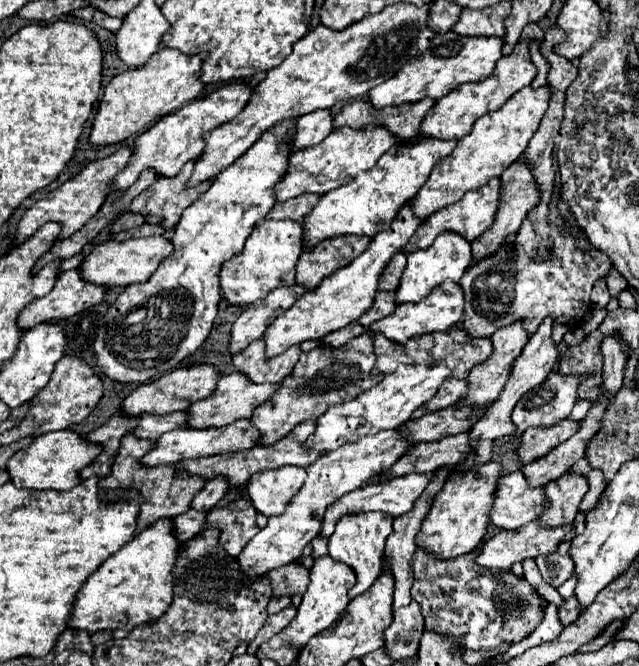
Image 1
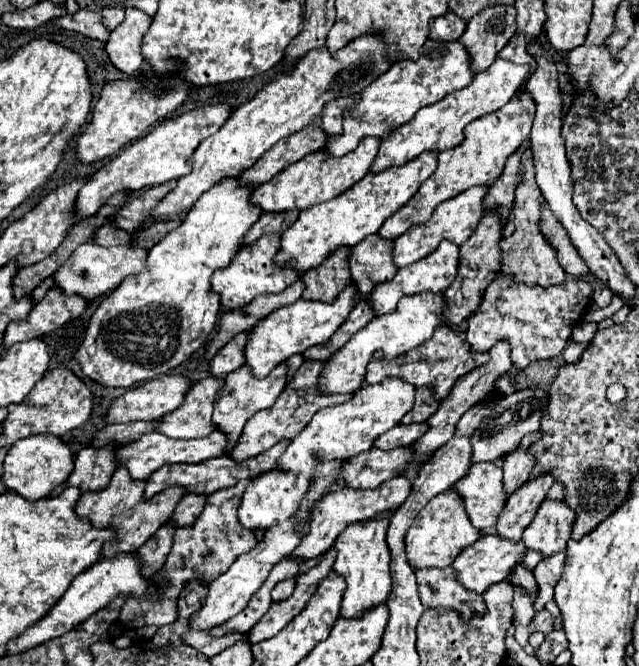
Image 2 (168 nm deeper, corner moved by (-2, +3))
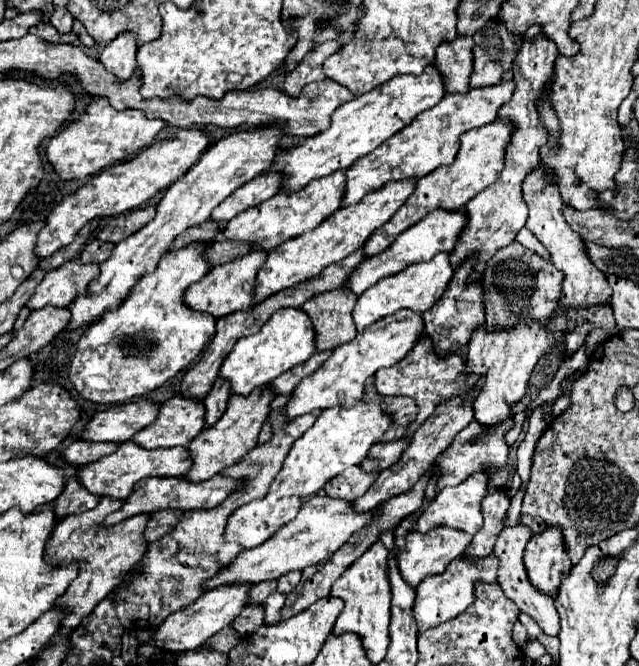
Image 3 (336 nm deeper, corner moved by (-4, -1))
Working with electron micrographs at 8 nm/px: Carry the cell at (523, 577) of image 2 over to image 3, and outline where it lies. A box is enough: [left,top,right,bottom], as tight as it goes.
[495,523,559,635]

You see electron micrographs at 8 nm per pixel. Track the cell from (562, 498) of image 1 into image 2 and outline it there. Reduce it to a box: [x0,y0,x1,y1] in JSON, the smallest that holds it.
[523,501,573,557]

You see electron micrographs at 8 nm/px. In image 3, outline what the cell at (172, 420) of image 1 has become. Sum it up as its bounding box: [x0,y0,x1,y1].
[63,441,119,465]

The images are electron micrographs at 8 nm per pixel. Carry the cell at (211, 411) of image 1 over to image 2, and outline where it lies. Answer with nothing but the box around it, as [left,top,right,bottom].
[157,377,223,439]

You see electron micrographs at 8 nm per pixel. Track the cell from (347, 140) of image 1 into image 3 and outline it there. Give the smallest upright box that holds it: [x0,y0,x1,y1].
[223,169,347,251]

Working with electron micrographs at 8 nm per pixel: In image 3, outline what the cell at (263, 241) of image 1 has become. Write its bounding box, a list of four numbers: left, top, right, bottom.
[185,251,267,319]

